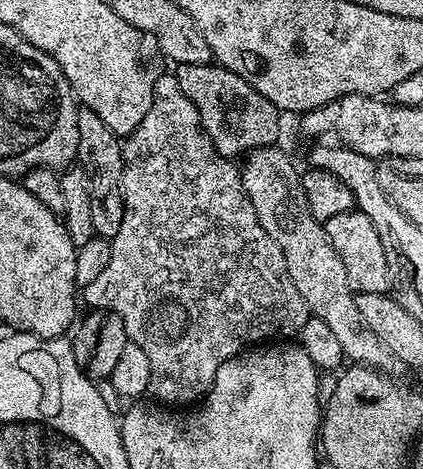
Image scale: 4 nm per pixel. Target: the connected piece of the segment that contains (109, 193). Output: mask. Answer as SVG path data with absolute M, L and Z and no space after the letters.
M83 108L77 116L77 144L79 145L78 165L89 176L91 203L93 204L93 232L108 240L117 236L123 219L123 142L120 135L105 128L105 120L97 112Z

